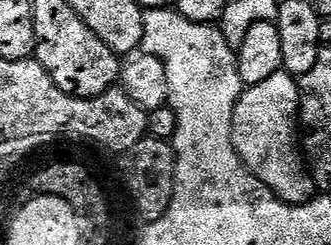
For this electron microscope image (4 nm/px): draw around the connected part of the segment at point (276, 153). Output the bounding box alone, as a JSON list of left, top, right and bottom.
[231,69,312,204]

